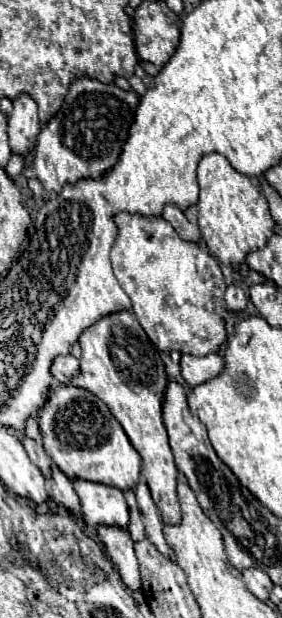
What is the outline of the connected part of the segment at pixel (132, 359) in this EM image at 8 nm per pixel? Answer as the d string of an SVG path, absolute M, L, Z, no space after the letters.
M117 310L97 320L93 326L81 332L79 346L83 350L81 370L69 380L69 384L93 392L109 406L111 414L119 420L143 460L141 476L145 478L163 520L177 524L181 520L181 508L175 492L177 468L167 442L167 432L161 422L161 402L167 374L157 350L149 342L145 330L139 326L131 310Z

